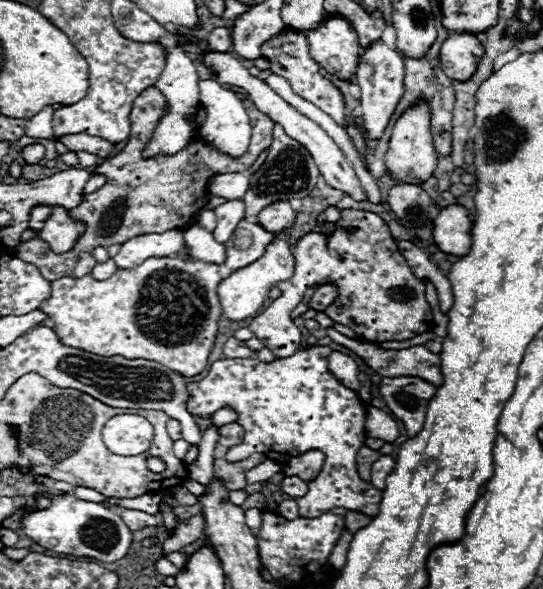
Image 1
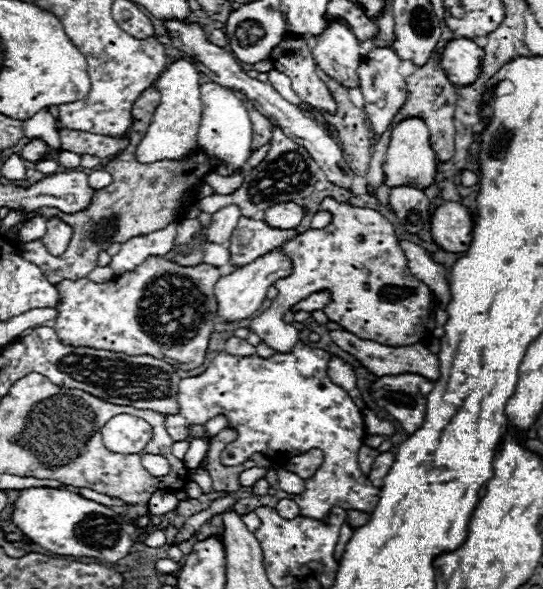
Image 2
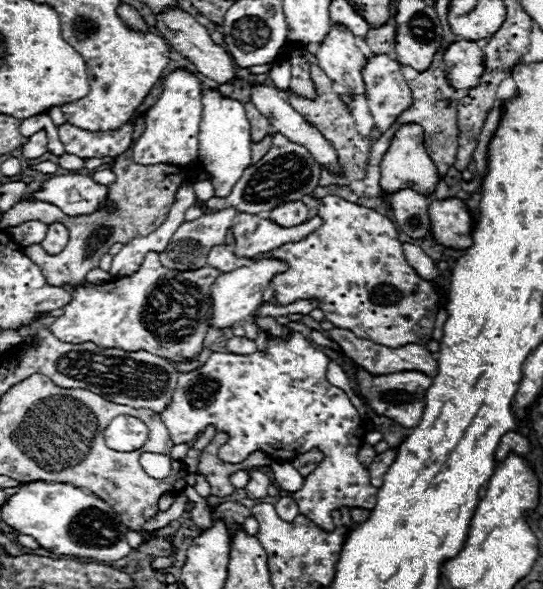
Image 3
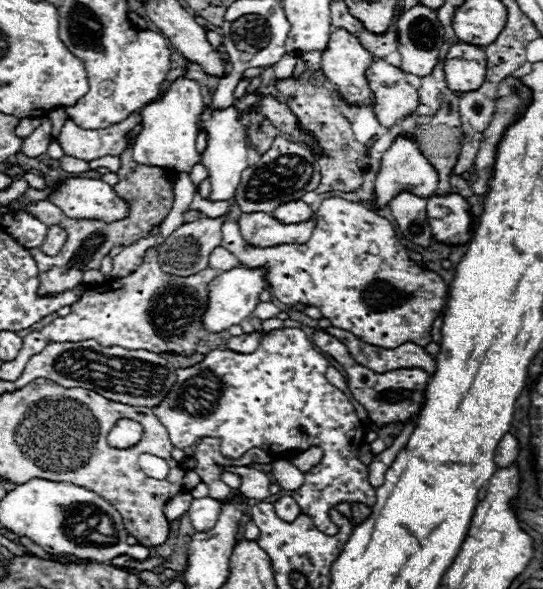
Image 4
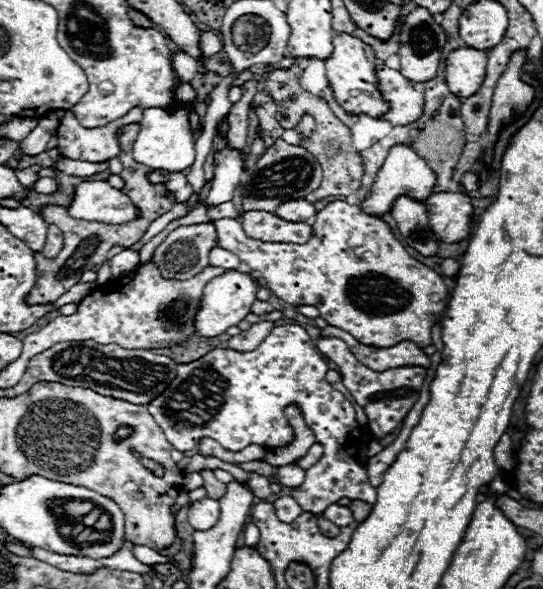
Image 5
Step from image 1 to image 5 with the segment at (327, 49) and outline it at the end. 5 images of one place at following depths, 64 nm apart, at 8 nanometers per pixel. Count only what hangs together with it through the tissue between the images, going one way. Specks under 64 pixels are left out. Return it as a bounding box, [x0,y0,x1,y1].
[324,34,388,118]

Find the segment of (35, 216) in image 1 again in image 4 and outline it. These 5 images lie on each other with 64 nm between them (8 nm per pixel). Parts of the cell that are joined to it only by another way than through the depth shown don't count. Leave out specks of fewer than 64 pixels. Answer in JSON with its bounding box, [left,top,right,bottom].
[2,212,48,248]

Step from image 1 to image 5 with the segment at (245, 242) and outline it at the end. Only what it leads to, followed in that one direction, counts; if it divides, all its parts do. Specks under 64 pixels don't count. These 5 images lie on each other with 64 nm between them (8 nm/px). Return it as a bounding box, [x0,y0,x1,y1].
[242,212,312,244]

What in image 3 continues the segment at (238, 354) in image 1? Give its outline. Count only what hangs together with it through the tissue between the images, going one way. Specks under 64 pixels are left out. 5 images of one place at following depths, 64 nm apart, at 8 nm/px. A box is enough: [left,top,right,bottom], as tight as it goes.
[226,336,256,354]

